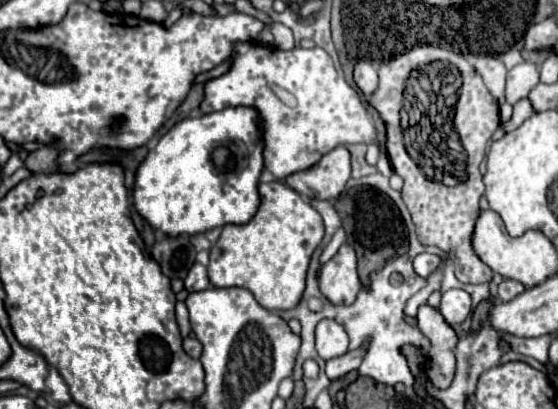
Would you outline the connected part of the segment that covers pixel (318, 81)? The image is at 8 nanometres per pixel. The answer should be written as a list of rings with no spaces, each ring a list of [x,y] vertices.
[[[241,41],[235,43],[229,59],[229,71],[221,77],[209,79],[203,85],[203,101],[199,109],[201,113],[213,113],[215,109],[237,105],[257,109],[263,119],[265,169],[269,169],[275,179],[285,179],[291,173],[309,169],[337,145],[375,141],[375,127],[371,117],[367,115],[367,109],[363,107],[359,93],[343,77],[337,75],[333,59],[321,47],[295,47],[291,51],[281,51],[277,47],[267,47],[255,41]]]

